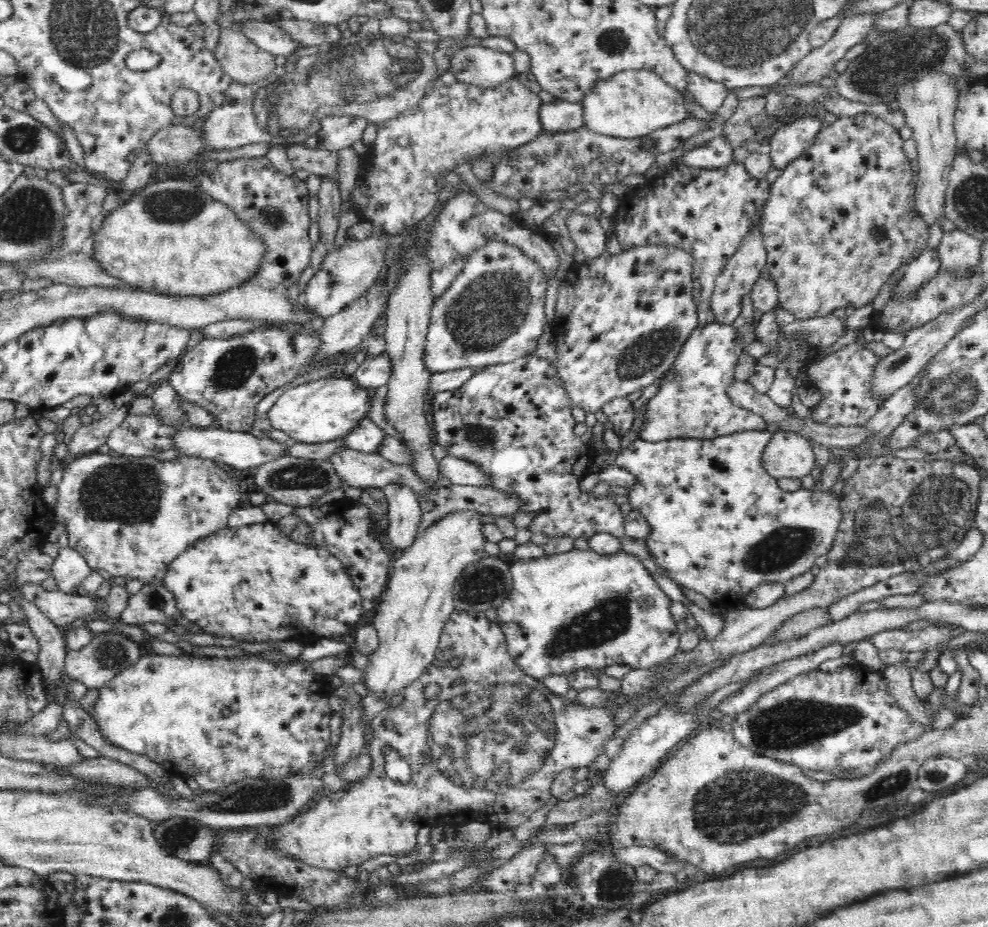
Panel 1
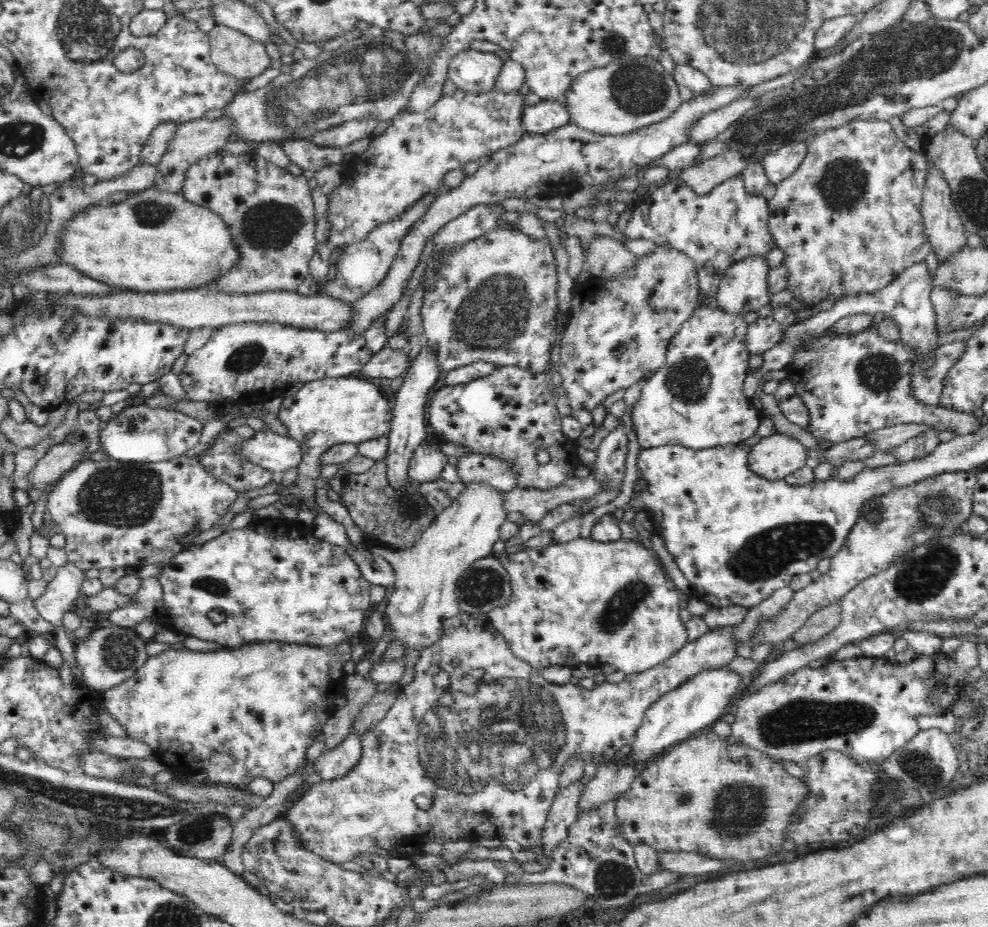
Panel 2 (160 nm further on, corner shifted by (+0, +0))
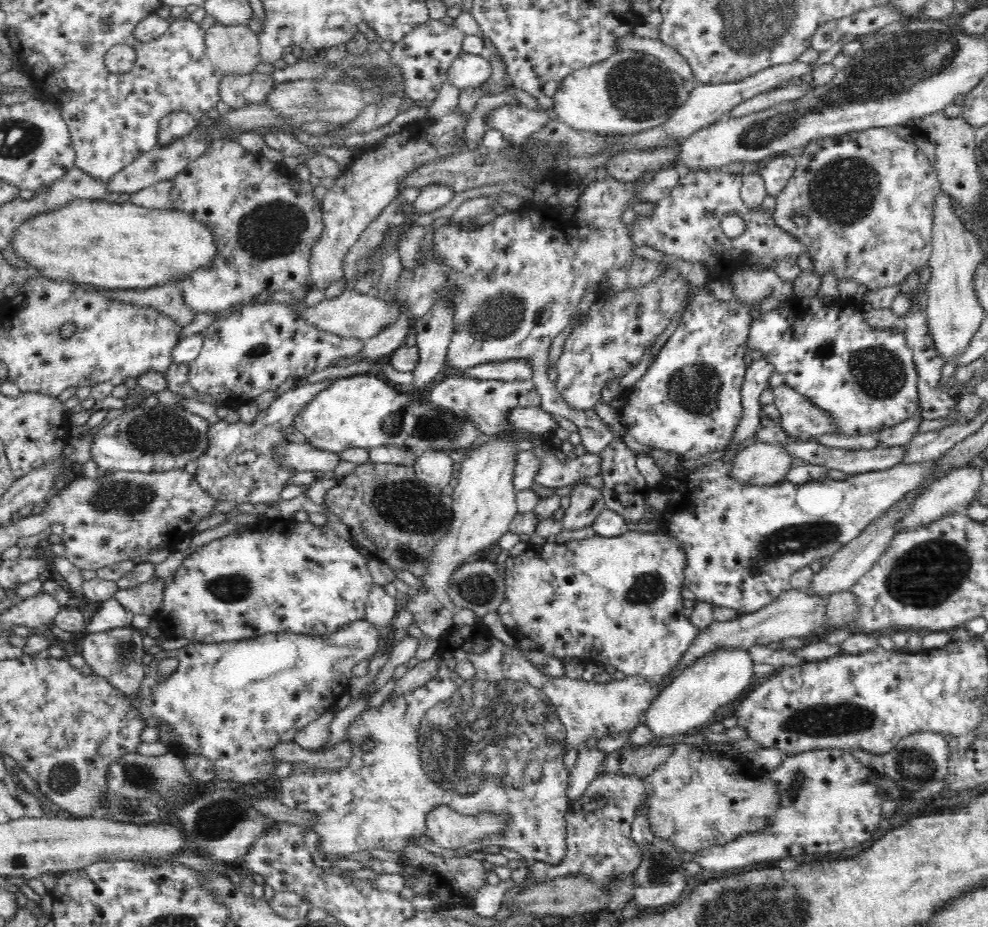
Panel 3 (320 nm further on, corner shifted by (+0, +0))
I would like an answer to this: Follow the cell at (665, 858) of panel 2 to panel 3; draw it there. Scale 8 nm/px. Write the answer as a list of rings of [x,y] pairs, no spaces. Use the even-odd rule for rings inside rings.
[[[818,749],[802,754],[784,756],[782,762],[772,771],[770,778],[777,782],[781,791],[780,810],[774,814],[773,826],[754,834],[738,838],[738,842],[725,846],[714,846],[694,854],[692,862],[704,870],[724,872],[730,868],[740,868],[762,862],[762,860],[780,860],[784,856],[798,856],[804,852],[838,852],[868,840],[882,820],[880,816],[882,802],[877,792],[876,778],[880,775],[875,769],[864,766],[848,749]]]

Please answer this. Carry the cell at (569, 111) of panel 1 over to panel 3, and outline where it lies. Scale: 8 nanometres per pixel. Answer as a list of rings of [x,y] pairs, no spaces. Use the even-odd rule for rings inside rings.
[[[522,104],[504,105],[490,111],[489,129],[502,132],[506,144],[521,145],[556,118],[558,113],[554,107],[530,110]]]

